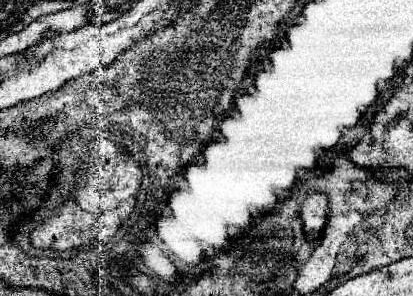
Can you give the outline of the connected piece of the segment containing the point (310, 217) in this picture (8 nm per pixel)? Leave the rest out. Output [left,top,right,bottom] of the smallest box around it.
[299,192,327,238]

